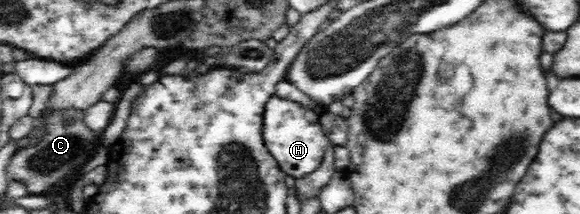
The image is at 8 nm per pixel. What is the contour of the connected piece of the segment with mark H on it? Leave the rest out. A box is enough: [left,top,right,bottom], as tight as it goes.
[262,98,332,178]

